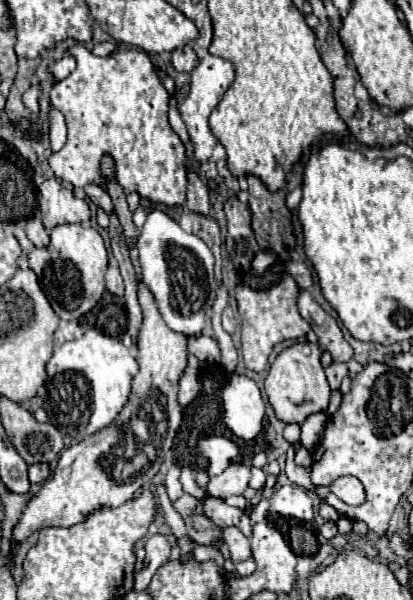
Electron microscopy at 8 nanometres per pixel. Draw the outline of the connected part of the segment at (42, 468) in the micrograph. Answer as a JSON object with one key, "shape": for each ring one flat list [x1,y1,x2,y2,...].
{"shape":[[36,463,36,465,30,465,28,469,28,479,30,483,42,483,46,477,48,477,48,465,46,463]]}

